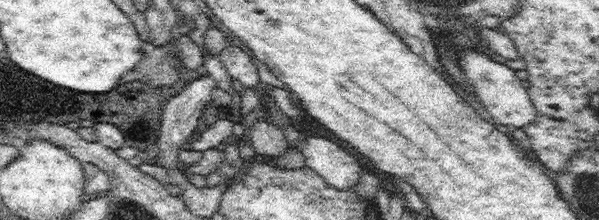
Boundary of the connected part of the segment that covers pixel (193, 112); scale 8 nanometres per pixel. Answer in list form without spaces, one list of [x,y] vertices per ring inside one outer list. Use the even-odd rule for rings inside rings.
[[[200,76],[193,82],[186,83],[183,91],[173,96],[166,105],[164,105],[164,113],[161,119],[160,135],[156,141],[159,148],[159,156],[157,157],[158,166],[162,168],[178,168],[176,161],[178,160],[178,151],[181,149],[184,140],[196,129],[198,118],[201,117],[202,109],[212,101],[212,92],[216,88],[216,80],[212,76]]]

